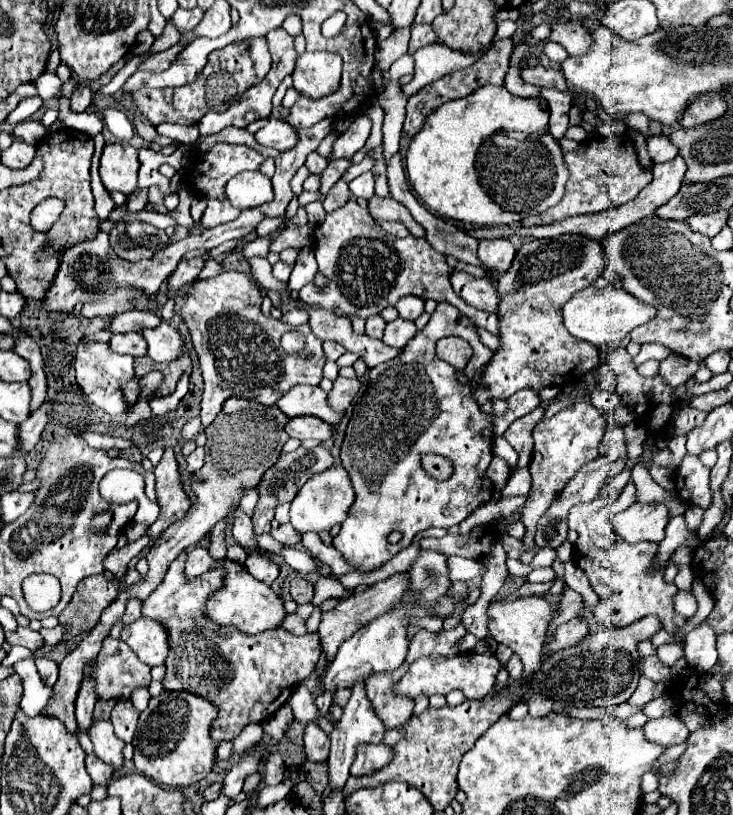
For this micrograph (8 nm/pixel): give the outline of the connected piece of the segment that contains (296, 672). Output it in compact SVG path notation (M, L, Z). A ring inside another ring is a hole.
M186 553L170 565L164 581L143 601L141 613L172 629L170 653L164 663L164 689L190 691L216 703L220 715L212 725L212 739L234 739L248 723L260 723L278 711L290 699L294 687L312 673L320 657L318 633L296 637L284 629L274 629L260 635L244 635L232 627L214 625L204 613L204 601L210 591L222 587L224 573L212 569L188 581L184 577L184 561Z

